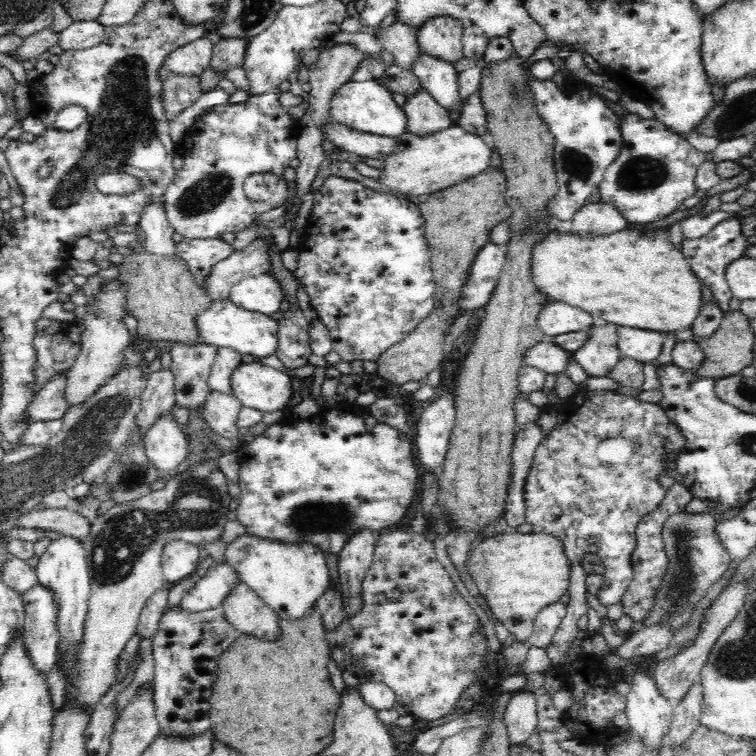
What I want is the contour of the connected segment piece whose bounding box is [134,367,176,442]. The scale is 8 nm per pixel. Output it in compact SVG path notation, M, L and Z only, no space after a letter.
M171 367L164 368L158 372L148 373L147 386L141 397L141 409L135 416L140 440L144 442L145 432L150 425L175 404L175 379Z

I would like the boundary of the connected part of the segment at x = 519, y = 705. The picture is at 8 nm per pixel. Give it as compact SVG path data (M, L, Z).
M514 692L504 712L504 725L511 744L525 746L526 740L537 730L537 697L533 692Z

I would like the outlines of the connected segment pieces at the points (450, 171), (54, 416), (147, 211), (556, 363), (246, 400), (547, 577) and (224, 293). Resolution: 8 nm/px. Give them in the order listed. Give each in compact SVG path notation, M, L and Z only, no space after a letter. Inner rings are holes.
M452 124L438 132L424 136L412 134L407 130L395 138L395 149L384 160L384 169L379 178L386 190L392 190L396 196L418 196L442 191L444 188L462 183L471 176L479 175L489 167L494 147L490 148L476 133L468 132L460 125Z
M66 373L54 376L43 390L36 393L34 400L28 404L25 420L32 424L40 420L60 420L69 406L66 401Z
M162 196L152 197L141 212L141 216L142 218L138 225L144 232L144 240L141 243L144 249L162 256L176 253L176 243L172 239L172 234L174 234L175 230L168 223Z
M549 339L538 342L532 349L524 354L523 364L538 368L546 374L560 374L566 372L568 362L573 358L573 354L559 348L553 344Z
M246 358L232 372L232 391L243 407L257 411L287 411L293 396L292 376Z
M515 530L492 534L469 550L465 564L492 616L516 636L518 642L529 640L535 616L548 604L558 603L570 588L571 561L565 555L562 540L550 534L518 533Z
M272 236L269 239L256 237L248 243L248 246L240 251L233 251L226 260L222 260L222 262L218 262L218 264L213 266L210 274L208 274L208 280L206 280L206 284L204 284L204 288L212 300L228 299L232 286L240 282L244 277L271 274L270 240L272 240Z

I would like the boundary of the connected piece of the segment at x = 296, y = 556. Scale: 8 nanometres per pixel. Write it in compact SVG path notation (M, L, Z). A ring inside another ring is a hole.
M244 533L236 540L229 542L224 552L224 560L234 569L239 579L252 589L279 617L290 620L302 618L326 594L331 582L326 565L326 556L326 552L322 549L306 541L286 543L262 539L248 533Z

